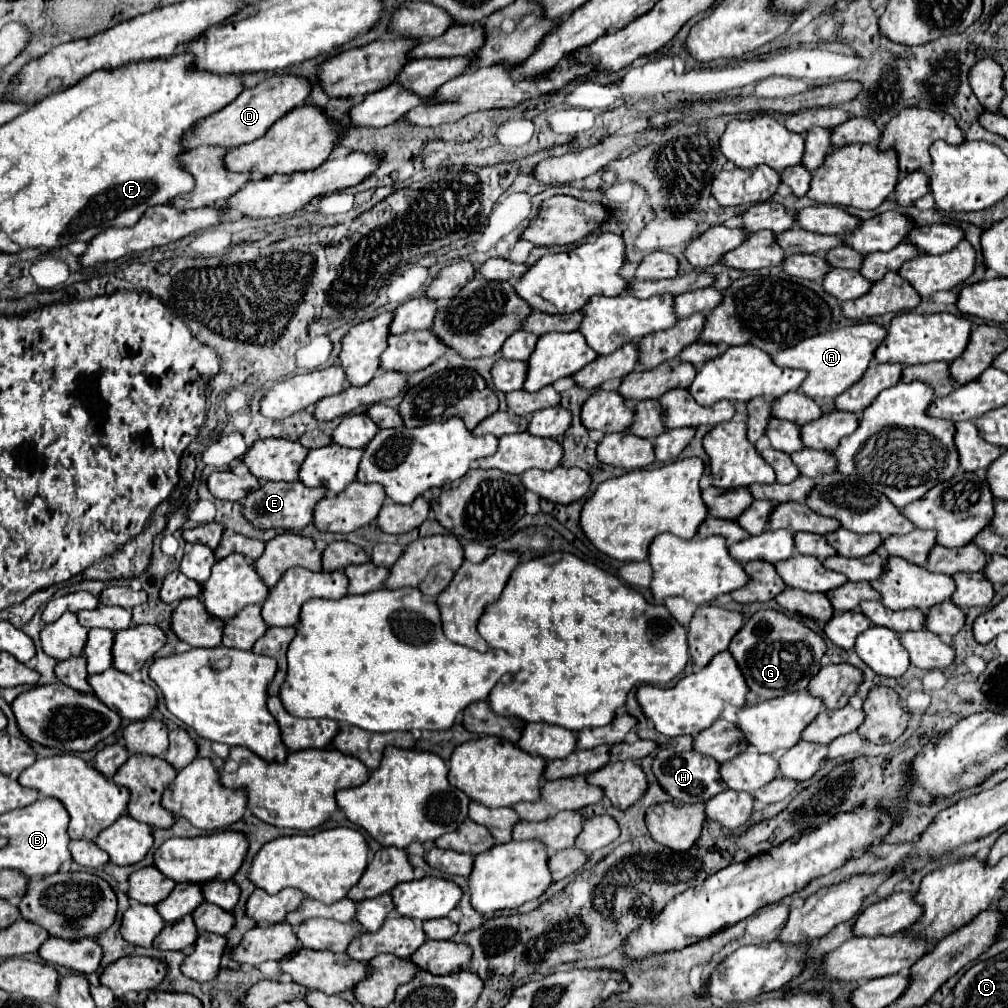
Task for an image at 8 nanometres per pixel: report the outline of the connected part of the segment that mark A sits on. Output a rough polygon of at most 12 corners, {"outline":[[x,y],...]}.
{"outline":[[852,324],[772,356],[806,370],[800,392],[836,398],[874,358],[884,328]]}

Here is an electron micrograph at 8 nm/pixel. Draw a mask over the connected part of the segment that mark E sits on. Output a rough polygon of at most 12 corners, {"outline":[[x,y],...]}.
{"outline":[[264,482],[242,500],[260,530],[302,530],[326,496],[300,482]]}

